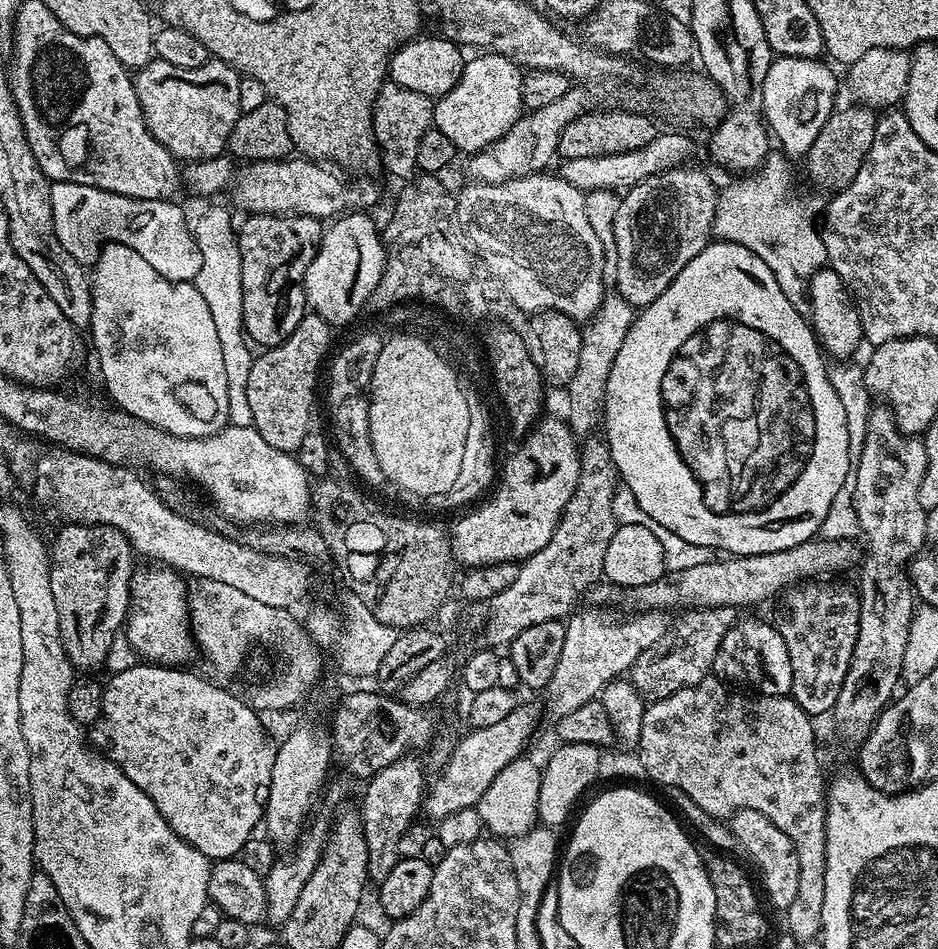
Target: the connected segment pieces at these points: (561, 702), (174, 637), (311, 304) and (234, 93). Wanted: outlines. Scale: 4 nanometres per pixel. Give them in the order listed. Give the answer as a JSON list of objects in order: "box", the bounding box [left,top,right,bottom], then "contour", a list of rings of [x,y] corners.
[{"box":[546,607,670,718],"contour":[[[591,607],[585,612],[577,611],[564,625],[566,642],[562,646],[562,658],[558,658],[558,670],[554,670],[554,678],[546,689],[548,708],[556,718],[597,699],[608,683],[623,677],[640,654],[670,632],[669,613],[664,610],[637,611],[629,620],[620,621],[614,613],[604,612],[608,610]]]},{"box":[126,566,194,666],"contour":[[[150,566],[132,575],[131,604],[126,619],[126,639],[137,657],[164,666],[180,666],[192,656],[194,632],[188,629],[190,592],[180,581],[181,573],[169,566]]]},{"box":[304,210,386,326],"contour":[[[352,210],[339,218],[333,219],[329,223],[332,225],[329,228],[327,225],[323,229],[316,256],[310,262],[310,266],[304,275],[304,295],[307,307],[311,311],[318,313],[330,326],[350,323],[359,314],[360,307],[363,309],[367,305],[374,286],[378,286],[378,282],[384,273],[386,263],[384,247],[386,247],[386,244],[381,239],[378,225],[376,226],[375,222],[368,216],[371,215],[360,210]]]},{"box":[134,58,241,162],"contour":[[[209,58],[197,68],[170,66],[153,59],[135,73],[134,83],[146,126],[180,162],[209,160],[225,155],[230,130],[240,117],[238,86],[241,73],[230,64]]]}]

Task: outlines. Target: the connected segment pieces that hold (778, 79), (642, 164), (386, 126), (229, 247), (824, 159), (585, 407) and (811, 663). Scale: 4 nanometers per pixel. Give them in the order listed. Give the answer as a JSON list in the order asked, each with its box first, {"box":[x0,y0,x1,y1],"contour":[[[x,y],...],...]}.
[{"box":[762,56,836,149],"contour":[[[776,56],[772,61],[770,70],[766,70],[766,82],[762,86],[762,98],[764,99],[764,119],[770,129],[771,135],[774,137],[775,143],[781,149],[792,148],[792,132],[796,132],[796,136],[808,136],[808,100],[816,100],[816,104],[834,104],[834,94],[832,91],[836,88],[836,80],[832,77],[832,72],[830,69],[824,65],[825,61],[823,59],[817,58],[811,60],[810,58],[794,58],[793,56]]]},{"box":[558,131,692,194],"contour":[[[661,131],[654,138],[654,142],[642,146],[639,150],[626,150],[626,154],[606,154],[598,158],[564,160],[561,168],[558,169],[558,175],[560,179],[585,194],[608,189],[627,190],[646,178],[657,176],[659,172],[687,165],[691,161],[688,160],[691,156],[692,140],[686,133]]]},{"box":[372,80,434,180],"contour":[[[391,80],[385,81],[376,94],[372,128],[381,153],[381,165],[399,180],[408,180],[417,173],[418,145],[423,134],[433,127],[434,108],[431,97],[401,88]]]},{"box":[194,208,254,428],"contour":[[[212,208],[205,216],[194,220],[194,237],[202,252],[202,268],[195,278],[195,286],[206,298],[210,306],[210,314],[214,317],[214,327],[218,329],[218,342],[222,342],[222,362],[226,362],[226,398],[228,399],[228,423],[243,428],[252,427],[254,413],[250,410],[250,398],[246,395],[246,382],[250,382],[250,370],[254,359],[253,349],[244,330],[244,315],[242,314],[242,258],[240,257],[240,241],[237,229],[232,228],[232,216],[220,208]]]},{"box":[807,103,877,190],"contour":[[[853,103],[851,107],[837,107],[833,110],[807,152],[808,176],[820,188],[841,190],[847,187],[854,180],[854,174],[858,174],[858,170],[874,142],[877,113],[858,103]]]},{"box":[566,292,636,436],"contour":[[[610,292],[605,295],[599,310],[583,327],[583,346],[581,357],[578,360],[578,369],[569,384],[566,385],[566,392],[568,392],[566,419],[572,427],[572,431],[578,436],[583,436],[593,428],[596,422],[599,423],[606,382],[610,370],[613,368],[614,358],[617,357],[618,350],[621,349],[622,342],[625,341],[625,336],[635,317],[636,312],[632,304],[626,302],[619,296],[619,293]]]},{"box":[782,582,860,718],"contour":[[[808,582],[801,586],[792,586],[783,593],[784,608],[788,611],[788,621],[782,626],[786,650],[789,651],[790,667],[793,670],[793,684],[791,690],[792,699],[798,702],[798,706],[802,706],[802,710],[813,718],[819,718],[820,715],[831,713],[832,707],[836,704],[838,694],[842,690],[842,682],[846,678],[847,668],[850,666],[851,656],[854,654],[855,642],[859,632],[859,614],[860,614],[860,593],[855,587],[852,588],[848,584],[816,584],[820,582]]]}]

